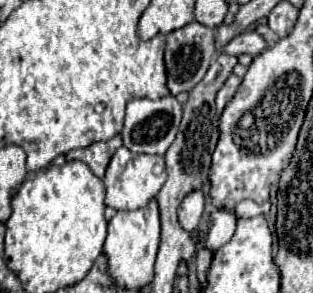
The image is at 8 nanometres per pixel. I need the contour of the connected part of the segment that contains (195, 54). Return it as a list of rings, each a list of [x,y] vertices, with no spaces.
[[[191,22],[179,30],[173,30],[167,34],[165,44],[165,68],[167,68],[167,88],[173,96],[179,92],[189,92],[207,72],[207,66],[211,64],[211,58],[215,56],[215,30],[207,28],[199,22]]]

